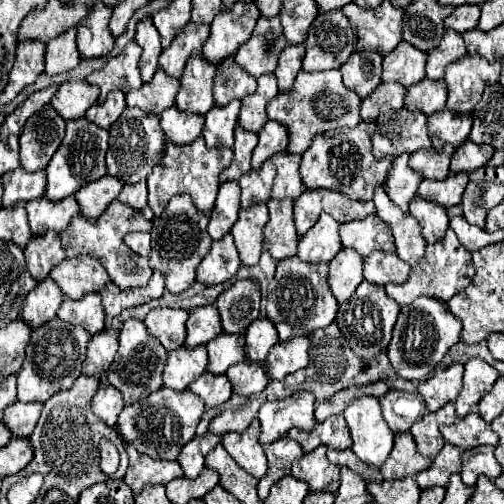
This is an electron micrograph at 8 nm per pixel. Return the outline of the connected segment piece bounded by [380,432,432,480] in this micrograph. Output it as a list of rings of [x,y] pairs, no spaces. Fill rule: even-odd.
[[[410,432],[396,434],[396,444],[388,456],[388,460],[380,466],[380,474],[384,480],[402,480],[402,478],[412,478],[418,472],[424,472],[430,468],[432,460],[424,458]]]

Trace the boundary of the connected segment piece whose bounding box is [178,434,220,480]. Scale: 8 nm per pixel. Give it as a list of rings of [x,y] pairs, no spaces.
[[[194,436],[182,450],[178,456],[178,462],[184,470],[184,476],[194,480],[200,476],[200,472],[204,470],[204,460],[208,456],[208,452],[212,452],[218,446],[218,436]]]

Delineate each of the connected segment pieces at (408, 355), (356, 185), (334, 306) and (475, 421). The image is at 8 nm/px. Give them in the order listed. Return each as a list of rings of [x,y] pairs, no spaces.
[[[422,296],[414,300],[410,306],[402,306],[400,316],[392,330],[392,340],[388,344],[388,358],[398,372],[398,376],[406,380],[422,380],[440,364],[446,352],[460,342],[462,324],[452,312],[446,308],[444,302],[436,298]]]
[[[360,122],[356,128],[344,128],[344,130],[334,130],[316,136],[312,146],[302,154],[302,164],[300,164],[300,176],[306,188],[316,190],[316,188],[326,188],[340,192],[348,196],[350,200],[372,200],[374,190],[384,184],[388,170],[392,166],[390,160],[376,160],[372,156],[370,148],[370,138],[376,130],[376,124],[370,122]]]
[[[298,256],[290,260],[278,262],[276,276],[270,282],[268,288],[268,320],[278,330],[280,340],[292,340],[298,336],[310,336],[318,328],[326,328],[326,324],[332,324],[338,312],[338,302],[328,290],[326,284],[326,268],[328,264],[306,264],[298,260]]]
[[[470,412],[466,418],[450,426],[442,426],[440,432],[448,444],[458,446],[460,450],[470,450],[470,448],[478,448],[486,444],[490,446],[498,444],[498,434],[494,434],[490,424],[486,424],[478,412]]]

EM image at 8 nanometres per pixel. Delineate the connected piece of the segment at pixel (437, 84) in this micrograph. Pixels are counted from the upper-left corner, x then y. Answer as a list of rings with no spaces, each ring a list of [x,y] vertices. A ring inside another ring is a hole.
[[[420,80],[410,86],[404,98],[404,108],[420,110],[426,116],[446,108],[446,84],[444,80]]]

